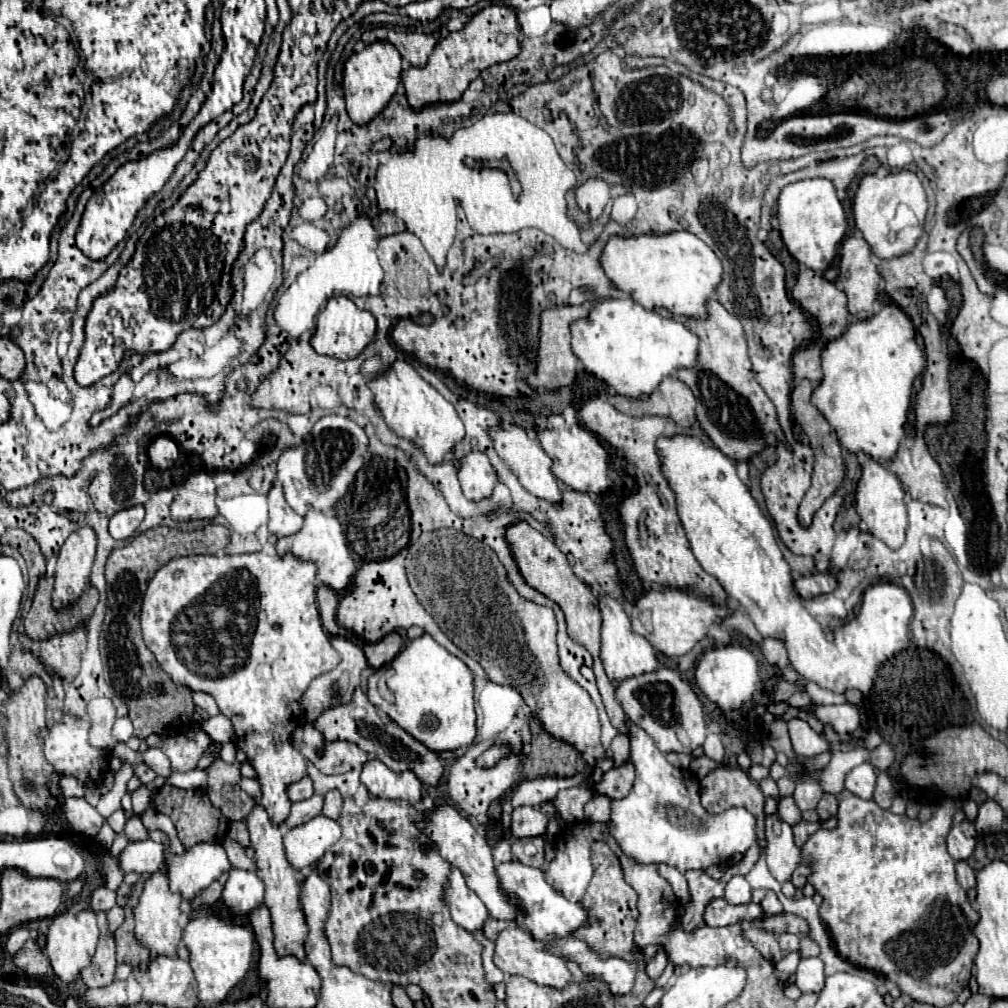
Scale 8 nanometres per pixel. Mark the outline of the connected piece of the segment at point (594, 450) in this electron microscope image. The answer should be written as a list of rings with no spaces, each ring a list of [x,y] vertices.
[[[547,415],[547,421],[551,427],[535,427],[535,437],[543,451],[553,459],[553,475],[575,491],[607,491],[611,487],[611,479],[607,475],[607,453],[599,439],[585,427],[569,427],[561,415]]]

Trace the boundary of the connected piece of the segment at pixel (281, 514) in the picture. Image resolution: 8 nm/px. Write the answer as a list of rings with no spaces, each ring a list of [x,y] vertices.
[[[273,483],[271,491],[267,493],[269,499],[269,531],[275,533],[277,537],[281,535],[293,535],[301,529],[303,517],[297,515],[293,509],[289,509],[285,497],[283,497],[283,489],[281,483]]]

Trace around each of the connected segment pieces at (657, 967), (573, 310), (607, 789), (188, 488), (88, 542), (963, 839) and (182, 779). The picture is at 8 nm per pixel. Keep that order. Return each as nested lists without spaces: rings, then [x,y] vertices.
[[[659,949],[657,955],[646,964],[645,970],[647,975],[652,980],[656,981],[661,976],[661,973],[663,973],[663,969],[667,967],[667,961],[669,961],[669,957],[667,957],[665,949]]]
[[[553,307],[545,309],[541,313],[541,341],[537,349],[537,369],[527,375],[527,383],[535,389],[559,389],[563,385],[573,383],[575,373],[577,373],[577,357],[571,351],[571,333],[569,333],[569,323],[581,317],[587,317],[589,307]]]
[[[627,761],[619,767],[613,767],[609,773],[605,773],[603,781],[599,785],[595,785],[593,789],[611,799],[621,799],[631,791],[633,779],[635,779],[635,769],[633,769],[633,763]]]
[[[205,471],[189,475],[187,481],[177,487],[175,501],[171,503],[171,517],[175,521],[187,521],[213,519],[215,515],[215,483],[211,475]]]
[[[87,525],[79,527],[63,543],[55,567],[55,591],[53,591],[55,609],[69,605],[87,589],[85,579],[91,573],[91,565],[95,559],[95,545],[97,535]]]
[[[967,819],[955,823],[947,835],[947,849],[955,861],[967,859],[975,849],[975,827]]]
[[[193,769],[187,773],[173,771],[165,779],[165,785],[173,785],[177,789],[199,789],[199,787],[207,787],[207,775],[203,769]]]

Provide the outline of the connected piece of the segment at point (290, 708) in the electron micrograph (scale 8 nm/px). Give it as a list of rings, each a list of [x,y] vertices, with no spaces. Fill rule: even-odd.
[[[261,551],[259,553],[245,553],[245,555],[217,553],[217,555],[177,557],[177,559],[169,561],[165,567],[161,567],[155,573],[155,577],[149,581],[149,587],[147,587],[147,593],[143,597],[143,605],[141,605],[141,631],[143,631],[143,639],[145,639],[147,647],[153,651],[153,655],[157,657],[159,665],[163,667],[163,671],[167,671],[177,685],[185,685],[191,691],[209,693],[217,701],[221,713],[233,723],[235,735],[239,739],[243,739],[243,741],[237,741],[237,747],[245,751],[247,761],[257,771],[257,781],[259,781],[261,793],[263,793],[261,795],[261,805],[265,807],[265,811],[269,813],[269,819],[275,825],[283,825],[283,821],[289,815],[291,801],[287,797],[287,787],[307,775],[307,759],[297,749],[293,749],[293,743],[291,743],[291,733],[293,733],[293,729],[301,721],[301,707],[299,707],[301,695],[305,693],[305,689],[309,687],[309,683],[315,677],[319,677],[321,673],[331,671],[337,665],[337,661],[341,661],[339,653],[331,647],[329,633],[323,631],[323,625],[321,625],[321,615],[319,615],[319,609],[317,609],[317,599],[315,599],[315,591],[317,591],[317,577],[315,575],[317,575],[317,567],[313,565],[313,561],[301,561],[299,557],[293,557],[291,553],[287,553],[283,557],[267,555],[267,553],[261,553]],[[213,615],[237,615],[237,625],[235,625],[235,621],[229,621],[227,617],[217,619]]]

